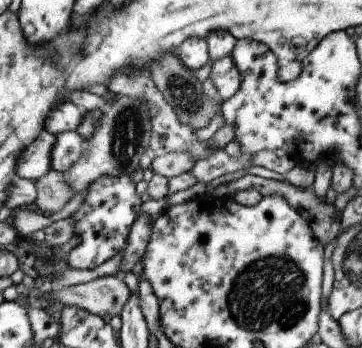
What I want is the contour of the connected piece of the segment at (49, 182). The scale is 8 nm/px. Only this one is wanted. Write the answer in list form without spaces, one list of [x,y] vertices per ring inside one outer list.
[[[54,168],[36,181],[36,185],[38,192],[36,205],[47,214],[63,210],[67,202],[75,196],[73,190],[69,188],[66,173],[57,172]]]

